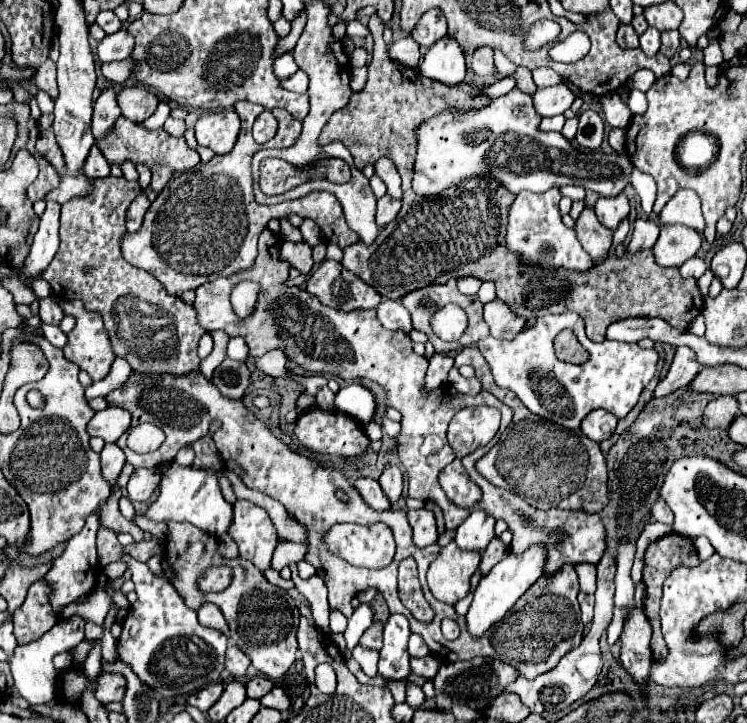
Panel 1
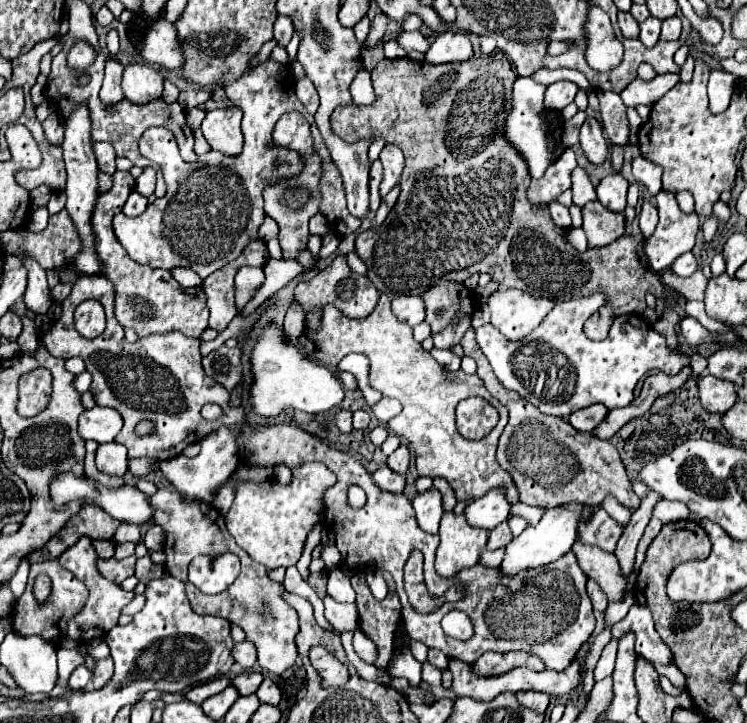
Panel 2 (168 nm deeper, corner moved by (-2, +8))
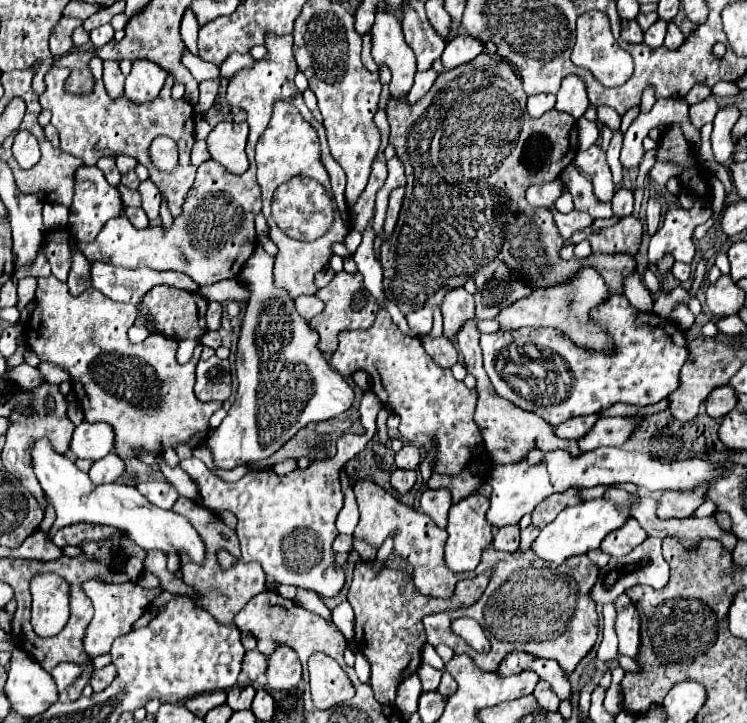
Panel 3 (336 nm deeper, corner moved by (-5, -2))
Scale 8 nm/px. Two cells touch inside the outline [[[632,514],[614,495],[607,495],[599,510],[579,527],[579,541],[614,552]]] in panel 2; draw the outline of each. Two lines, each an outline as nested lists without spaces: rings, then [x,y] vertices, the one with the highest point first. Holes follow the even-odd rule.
[[[607,495],[605,501],[602,501],[600,506],[603,510],[606,510],[612,518],[615,518],[616,521],[625,526],[628,525],[628,521],[633,514],[633,511],[623,506],[614,495]]]
[[[600,506],[598,511],[594,511],[589,521],[579,527],[579,541],[583,544],[598,546],[607,552],[614,552],[625,527]]]

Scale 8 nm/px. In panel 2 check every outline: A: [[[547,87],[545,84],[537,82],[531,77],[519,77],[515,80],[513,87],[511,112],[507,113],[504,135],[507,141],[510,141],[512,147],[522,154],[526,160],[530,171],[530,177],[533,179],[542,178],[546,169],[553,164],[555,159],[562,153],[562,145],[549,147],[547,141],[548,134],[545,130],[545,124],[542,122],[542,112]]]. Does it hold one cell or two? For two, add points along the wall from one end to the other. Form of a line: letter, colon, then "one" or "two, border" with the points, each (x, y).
A: one

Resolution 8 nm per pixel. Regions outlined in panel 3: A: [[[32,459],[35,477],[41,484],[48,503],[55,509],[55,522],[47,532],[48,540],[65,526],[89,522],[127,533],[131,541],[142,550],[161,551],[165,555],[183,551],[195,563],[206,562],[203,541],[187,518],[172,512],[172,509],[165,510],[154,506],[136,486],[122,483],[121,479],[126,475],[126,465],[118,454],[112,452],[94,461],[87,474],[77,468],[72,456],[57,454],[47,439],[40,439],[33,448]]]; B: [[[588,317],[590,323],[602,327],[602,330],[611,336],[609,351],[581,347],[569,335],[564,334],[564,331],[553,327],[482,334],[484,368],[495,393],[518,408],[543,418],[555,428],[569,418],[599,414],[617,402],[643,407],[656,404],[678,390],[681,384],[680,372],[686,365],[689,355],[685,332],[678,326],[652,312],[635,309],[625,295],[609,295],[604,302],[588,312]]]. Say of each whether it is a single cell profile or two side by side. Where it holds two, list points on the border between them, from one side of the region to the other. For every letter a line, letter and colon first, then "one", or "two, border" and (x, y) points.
A: two, border (88, 474), (88, 477), (98, 484), (120, 480)
B: one

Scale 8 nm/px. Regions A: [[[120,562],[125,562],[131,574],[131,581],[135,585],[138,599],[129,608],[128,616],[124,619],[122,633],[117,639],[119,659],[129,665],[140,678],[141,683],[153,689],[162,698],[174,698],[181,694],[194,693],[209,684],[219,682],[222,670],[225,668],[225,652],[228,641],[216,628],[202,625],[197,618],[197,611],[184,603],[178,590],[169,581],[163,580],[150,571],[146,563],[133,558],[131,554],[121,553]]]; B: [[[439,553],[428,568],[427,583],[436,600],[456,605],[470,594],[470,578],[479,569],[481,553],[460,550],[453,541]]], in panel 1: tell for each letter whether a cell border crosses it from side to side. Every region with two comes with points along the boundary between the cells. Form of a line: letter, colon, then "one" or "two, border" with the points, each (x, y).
A: one
B: one

